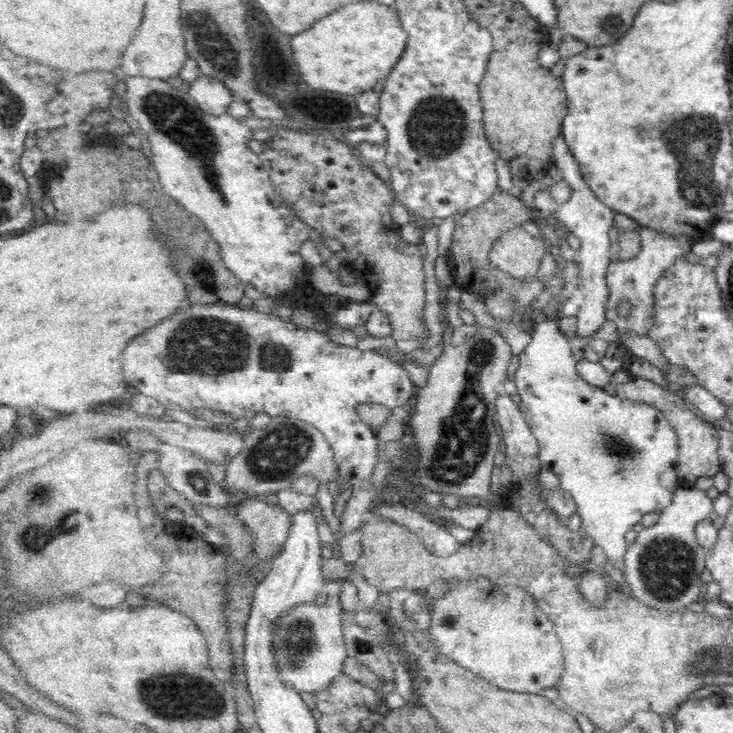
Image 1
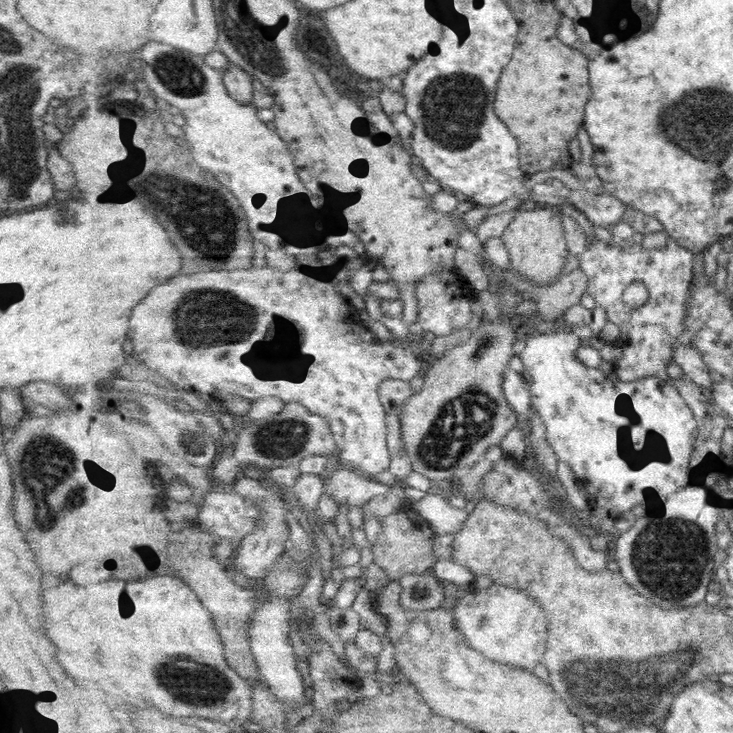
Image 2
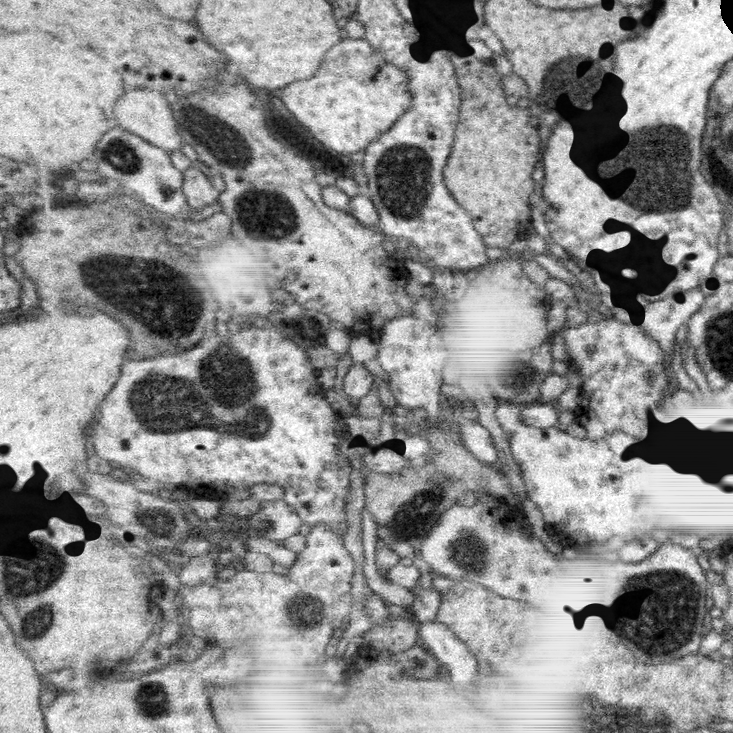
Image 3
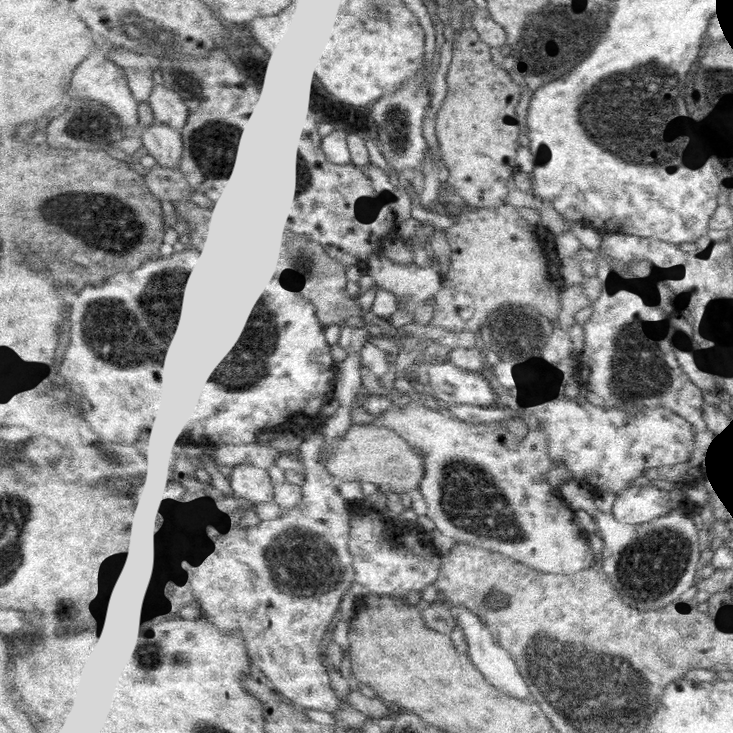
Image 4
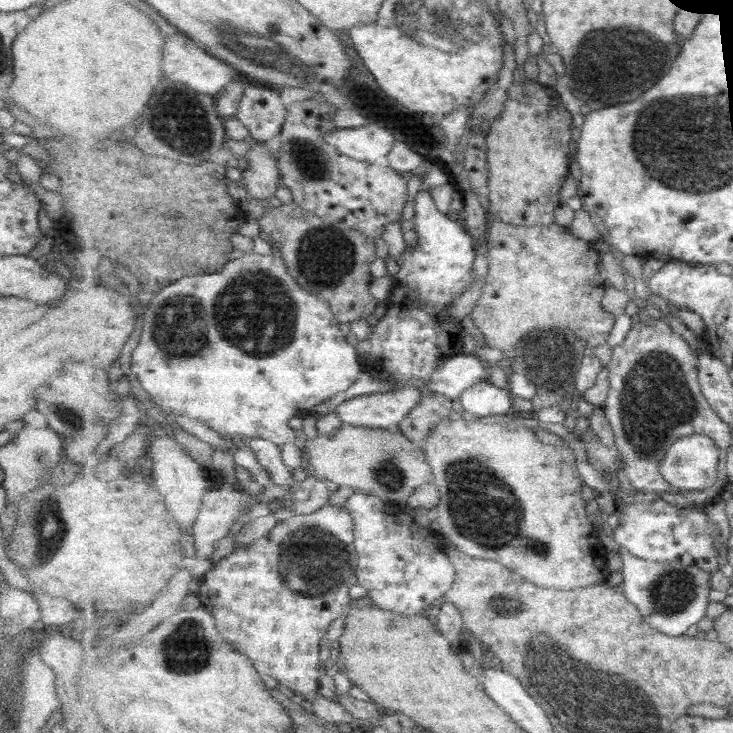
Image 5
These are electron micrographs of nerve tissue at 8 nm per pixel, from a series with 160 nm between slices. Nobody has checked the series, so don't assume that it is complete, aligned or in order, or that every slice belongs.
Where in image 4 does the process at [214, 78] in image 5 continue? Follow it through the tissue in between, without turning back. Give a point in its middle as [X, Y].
[97, 79]

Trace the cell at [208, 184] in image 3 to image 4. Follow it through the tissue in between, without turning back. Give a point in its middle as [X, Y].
[161, 141]

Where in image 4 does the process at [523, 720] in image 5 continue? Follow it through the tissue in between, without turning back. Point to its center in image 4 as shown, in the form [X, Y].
[499, 668]

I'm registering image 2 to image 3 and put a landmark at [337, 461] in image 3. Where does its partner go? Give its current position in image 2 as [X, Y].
[362, 384]

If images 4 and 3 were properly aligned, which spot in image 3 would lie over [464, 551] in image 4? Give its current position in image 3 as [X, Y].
[459, 598]

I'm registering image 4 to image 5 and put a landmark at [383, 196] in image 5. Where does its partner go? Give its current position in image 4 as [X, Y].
[350, 197]

